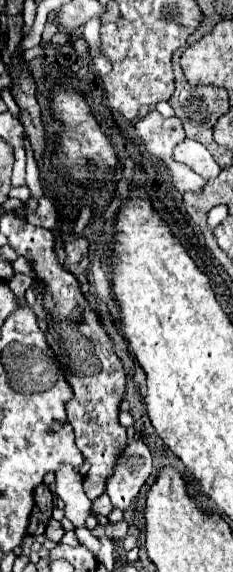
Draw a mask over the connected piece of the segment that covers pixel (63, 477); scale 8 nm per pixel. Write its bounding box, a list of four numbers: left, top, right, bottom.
[55,466,101,556]

